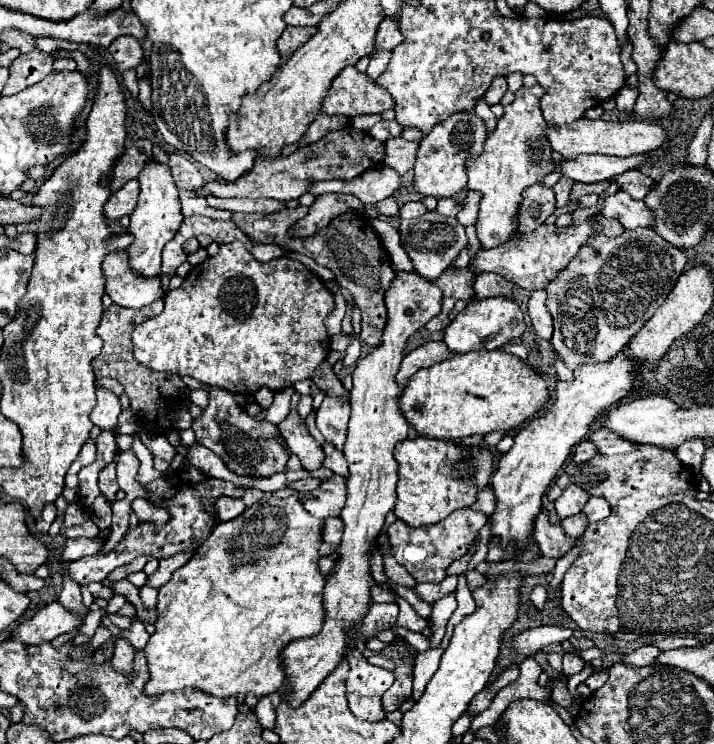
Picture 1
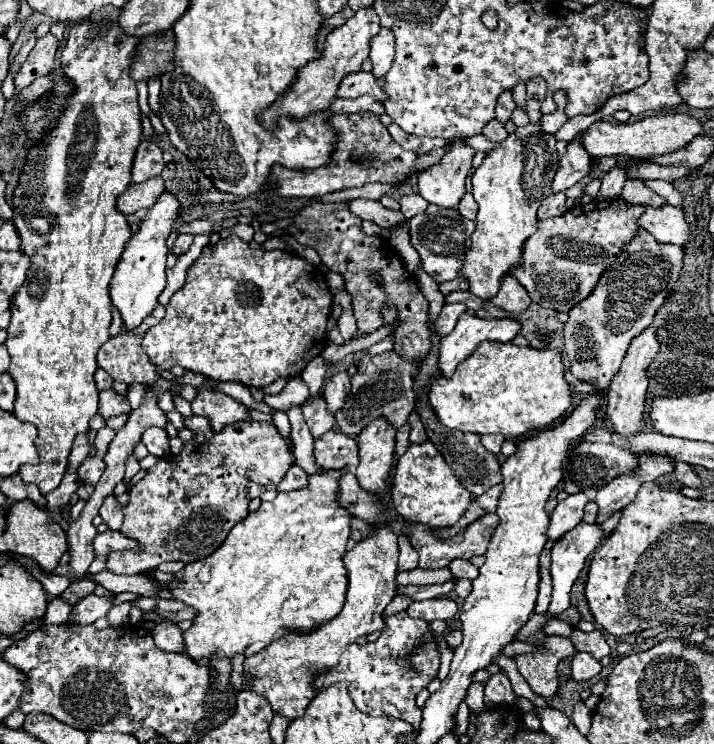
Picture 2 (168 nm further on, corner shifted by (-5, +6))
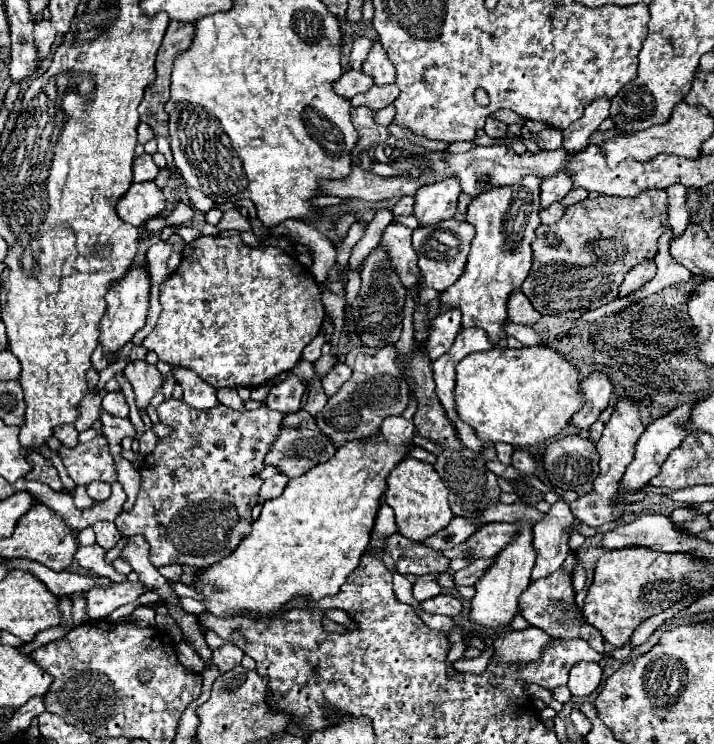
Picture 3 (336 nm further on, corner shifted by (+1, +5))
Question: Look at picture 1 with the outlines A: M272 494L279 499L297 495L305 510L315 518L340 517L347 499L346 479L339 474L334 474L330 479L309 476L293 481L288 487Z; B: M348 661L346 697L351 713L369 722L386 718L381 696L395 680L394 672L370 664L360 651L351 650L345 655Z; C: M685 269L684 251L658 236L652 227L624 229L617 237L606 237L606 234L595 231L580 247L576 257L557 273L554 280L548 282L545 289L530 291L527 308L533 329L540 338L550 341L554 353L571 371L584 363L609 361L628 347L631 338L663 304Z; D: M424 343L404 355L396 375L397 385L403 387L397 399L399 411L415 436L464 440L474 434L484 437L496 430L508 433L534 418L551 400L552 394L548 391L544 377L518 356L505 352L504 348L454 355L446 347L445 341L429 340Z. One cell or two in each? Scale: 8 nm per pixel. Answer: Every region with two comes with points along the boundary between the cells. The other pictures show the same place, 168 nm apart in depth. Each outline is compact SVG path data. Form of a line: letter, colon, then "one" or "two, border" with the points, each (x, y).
A: two, border (322, 479), (320, 484), (309, 492), (288, 488)
B: one
C: two, border (545, 289), (545, 305), (550, 314), (553, 327), (550, 340)
D: two, border (454, 355), (450, 355), (443, 361), (433, 363), (427, 367), (421, 367), (403, 387)

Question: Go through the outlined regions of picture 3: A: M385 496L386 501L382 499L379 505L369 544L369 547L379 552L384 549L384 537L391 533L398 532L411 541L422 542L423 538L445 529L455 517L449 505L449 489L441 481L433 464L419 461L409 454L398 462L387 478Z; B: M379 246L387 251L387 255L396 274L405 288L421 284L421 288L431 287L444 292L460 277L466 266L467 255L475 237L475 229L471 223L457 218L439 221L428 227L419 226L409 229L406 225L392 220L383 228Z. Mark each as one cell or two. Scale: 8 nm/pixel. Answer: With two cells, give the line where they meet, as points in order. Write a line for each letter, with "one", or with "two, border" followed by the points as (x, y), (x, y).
A: two, border (386, 501), (394, 514), (397, 531)
B: two, border (413, 229), (411, 245), (417, 256), (416, 264), (419, 269), (420, 282)

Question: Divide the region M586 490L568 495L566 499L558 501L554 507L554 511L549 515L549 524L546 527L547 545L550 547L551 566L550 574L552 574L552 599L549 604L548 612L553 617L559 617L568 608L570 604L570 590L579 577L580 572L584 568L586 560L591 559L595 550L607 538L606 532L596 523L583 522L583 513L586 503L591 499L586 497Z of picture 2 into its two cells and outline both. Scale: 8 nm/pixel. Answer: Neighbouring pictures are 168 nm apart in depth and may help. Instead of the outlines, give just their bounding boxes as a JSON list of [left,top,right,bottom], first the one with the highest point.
[[546,490,591,547],[547,521,607,617]]

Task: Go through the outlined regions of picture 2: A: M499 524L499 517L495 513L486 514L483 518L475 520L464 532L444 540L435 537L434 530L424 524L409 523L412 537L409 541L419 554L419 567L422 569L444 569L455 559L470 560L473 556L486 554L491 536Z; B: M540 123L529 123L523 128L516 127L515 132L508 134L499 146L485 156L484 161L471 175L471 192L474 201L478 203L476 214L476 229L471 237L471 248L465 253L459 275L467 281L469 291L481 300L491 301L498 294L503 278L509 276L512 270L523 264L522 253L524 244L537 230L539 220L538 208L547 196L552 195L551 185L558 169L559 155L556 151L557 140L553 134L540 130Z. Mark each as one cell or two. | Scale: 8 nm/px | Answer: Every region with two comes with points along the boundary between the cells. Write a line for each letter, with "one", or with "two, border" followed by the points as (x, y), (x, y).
A: one
B: one

